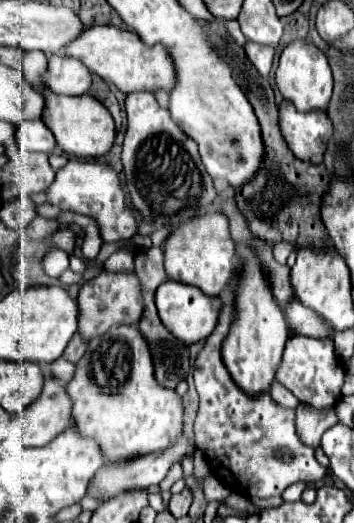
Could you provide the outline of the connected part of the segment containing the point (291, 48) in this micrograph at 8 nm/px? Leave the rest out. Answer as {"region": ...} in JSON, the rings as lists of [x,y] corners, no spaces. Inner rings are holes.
{"region":[[[296,39],[288,43],[280,55],[280,63],[276,69],[276,85],[282,97],[292,101],[298,111],[312,111],[312,109],[326,111],[328,101],[332,97],[332,69],[328,65],[326,55],[306,39]]]}

